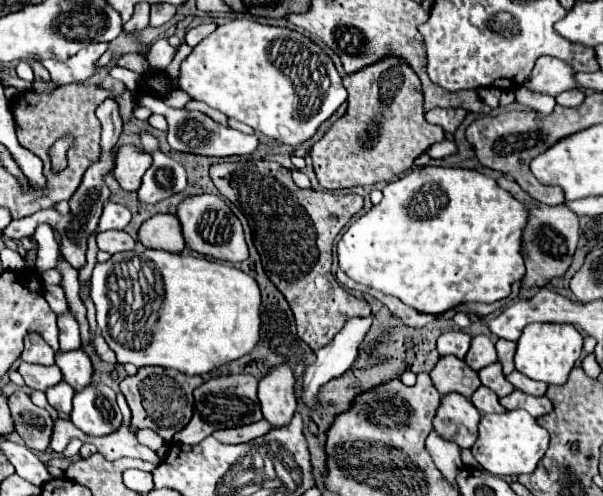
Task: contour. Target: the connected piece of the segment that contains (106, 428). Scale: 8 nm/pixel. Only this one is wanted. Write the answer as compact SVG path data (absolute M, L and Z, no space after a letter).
M93 383L75 393L71 421L89 437L111 435L115 427L121 427L121 411L115 391L107 385Z

